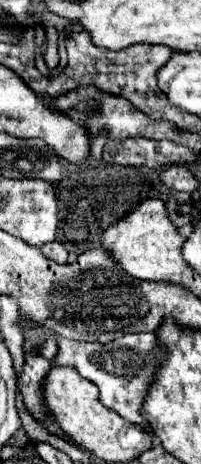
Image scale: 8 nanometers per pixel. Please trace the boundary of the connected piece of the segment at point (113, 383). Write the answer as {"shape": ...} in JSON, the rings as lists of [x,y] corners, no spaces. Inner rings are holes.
{"shape":[[[126,334],[104,346],[98,342],[76,342],[60,336],[56,336],[56,340],[60,350],[54,362],[58,366],[74,366],[82,378],[88,378],[98,386],[100,402],[104,406],[150,432],[150,424],[140,414],[140,408],[154,384],[154,376],[148,370],[160,368],[160,360],[168,356],[168,350],[158,344],[158,338],[154,338],[152,334]]]}

